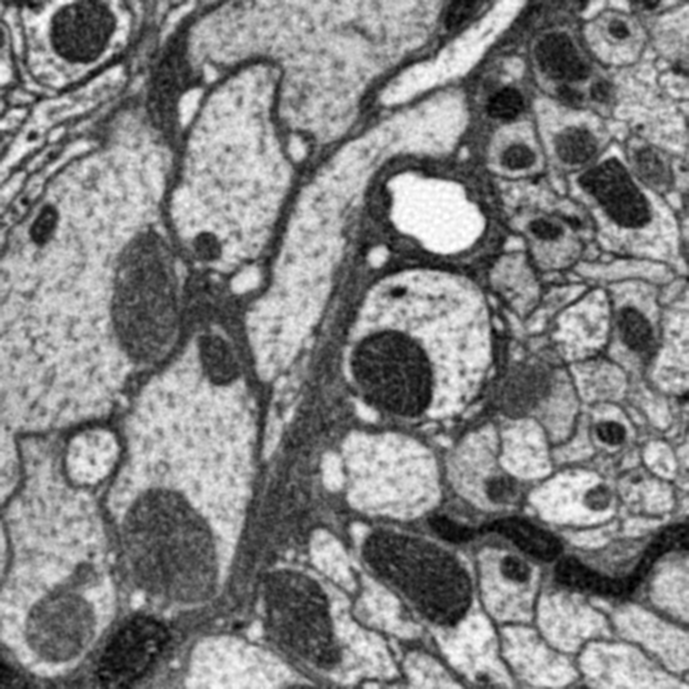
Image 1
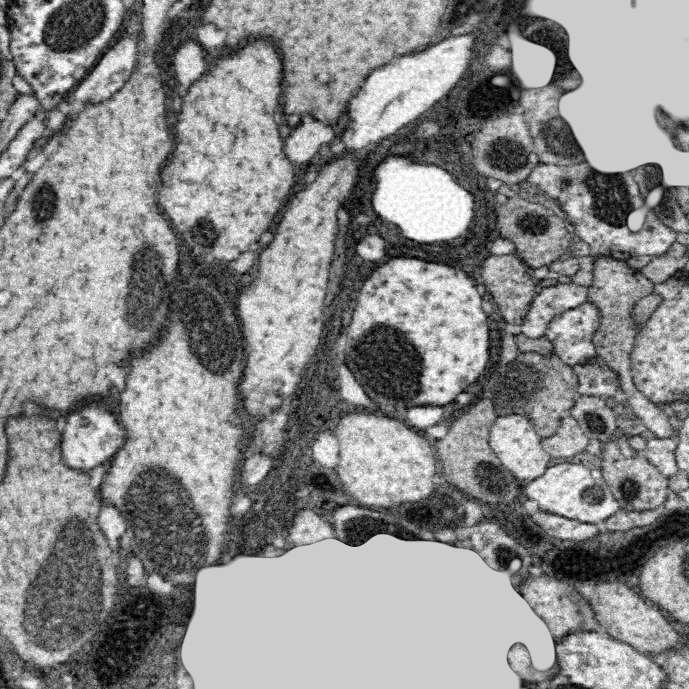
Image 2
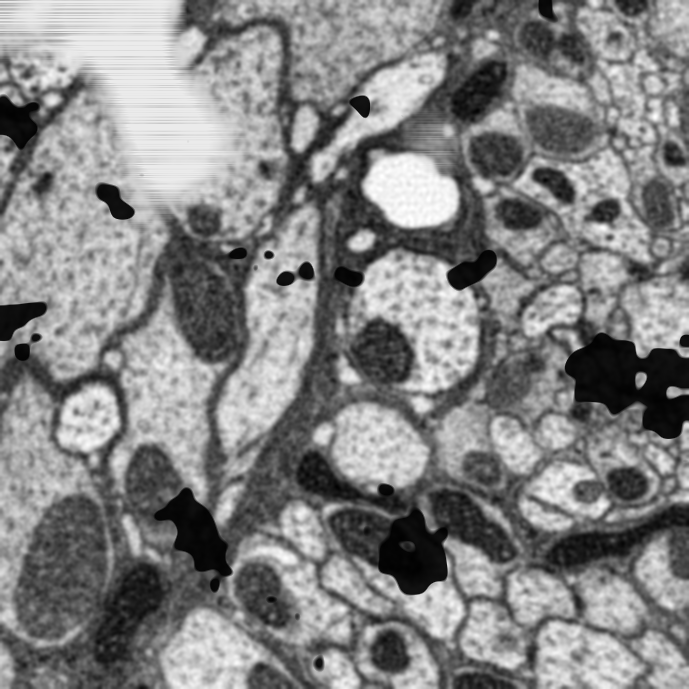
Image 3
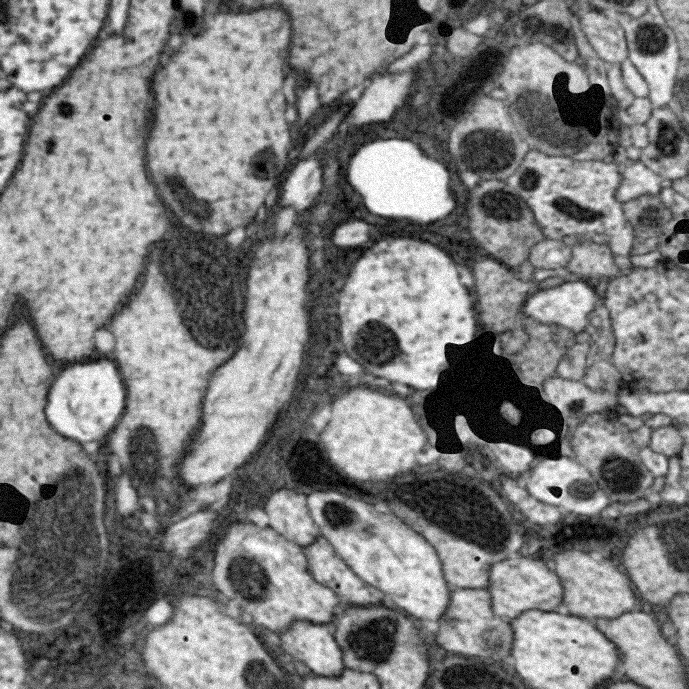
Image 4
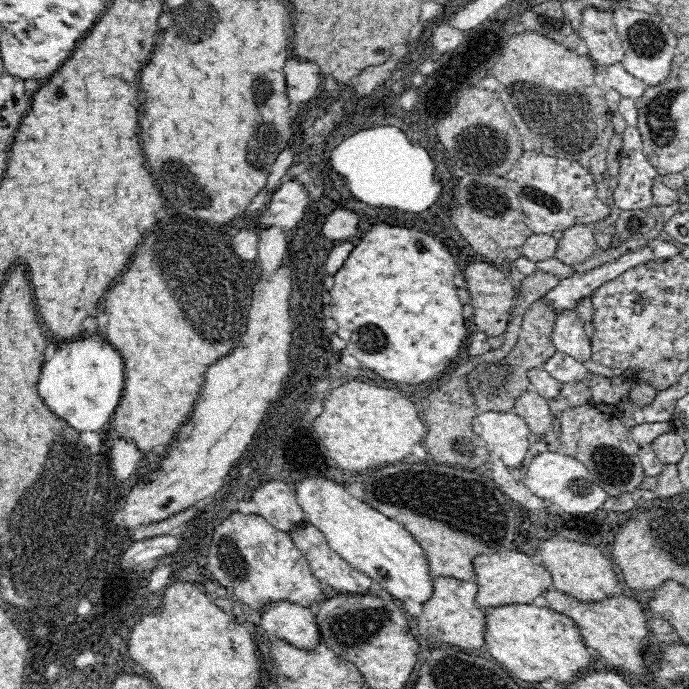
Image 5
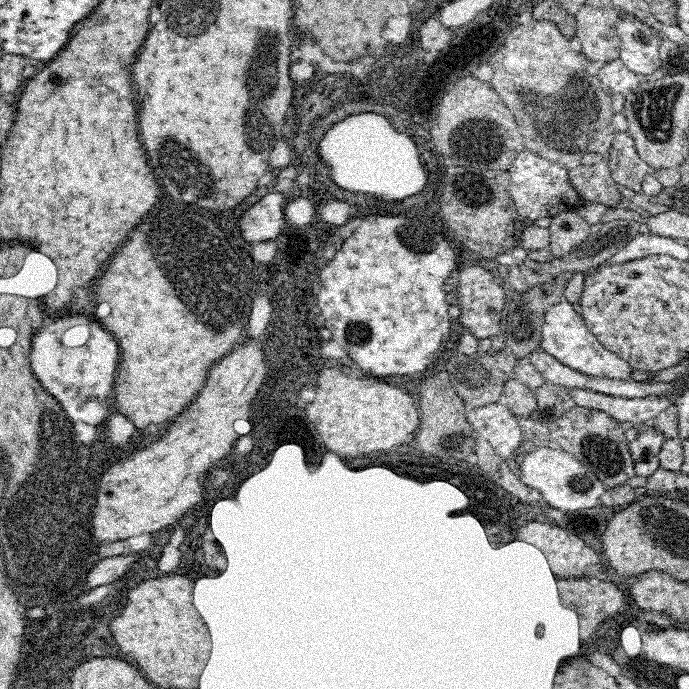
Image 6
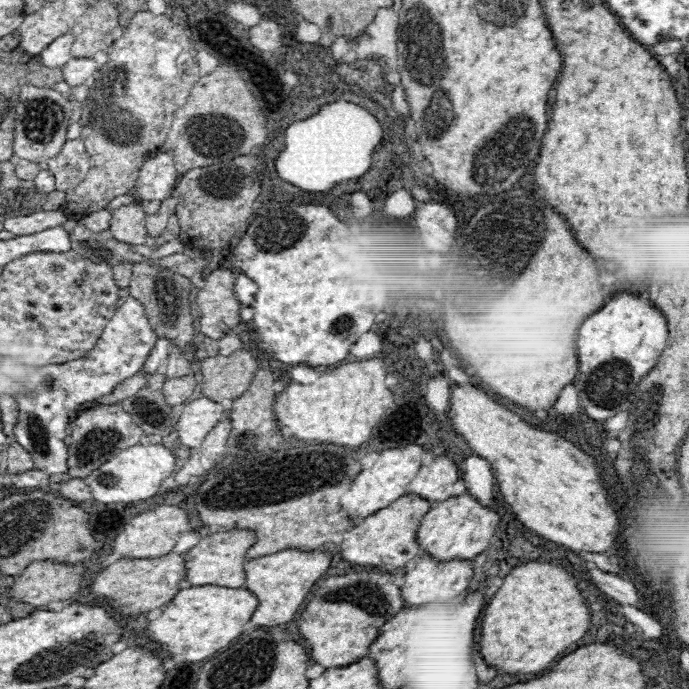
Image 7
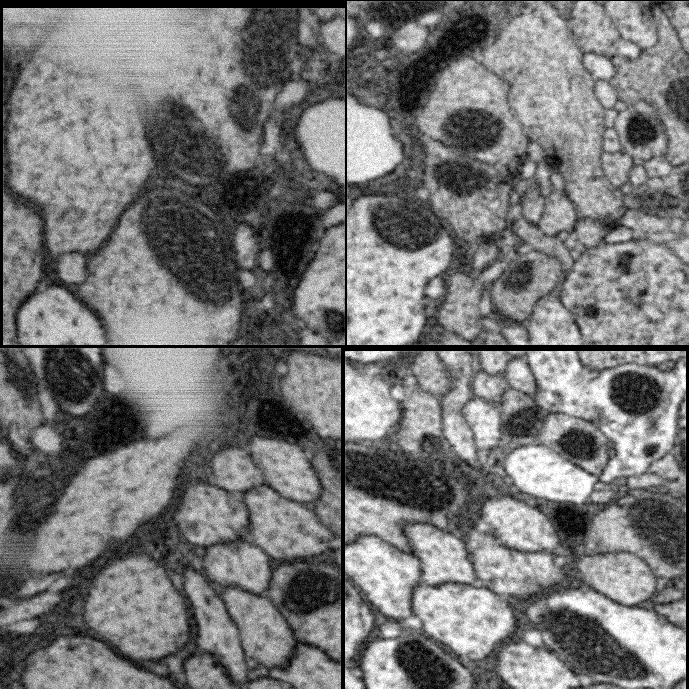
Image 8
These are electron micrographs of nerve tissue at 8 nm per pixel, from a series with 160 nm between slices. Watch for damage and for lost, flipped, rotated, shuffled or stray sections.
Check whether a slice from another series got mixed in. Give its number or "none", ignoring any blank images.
none

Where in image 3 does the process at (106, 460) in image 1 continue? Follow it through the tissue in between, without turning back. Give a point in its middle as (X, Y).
(89, 421)

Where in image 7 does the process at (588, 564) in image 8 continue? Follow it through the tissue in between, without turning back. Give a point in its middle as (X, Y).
(44, 583)

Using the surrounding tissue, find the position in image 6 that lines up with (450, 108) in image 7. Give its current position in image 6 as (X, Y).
(238, 108)

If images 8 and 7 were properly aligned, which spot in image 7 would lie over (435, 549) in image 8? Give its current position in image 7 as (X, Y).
(250, 543)

